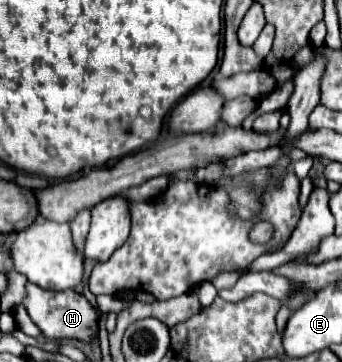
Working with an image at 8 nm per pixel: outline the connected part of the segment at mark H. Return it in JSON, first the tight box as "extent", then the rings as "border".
{"extent":[24,283,96,341],"border":[[[28,283],[28,297],[24,299],[24,307],[28,315],[38,325],[38,329],[50,339],[78,339],[88,341],[96,329],[96,309],[88,303],[88,299],[74,289],[64,291],[48,291],[34,283]]]}

